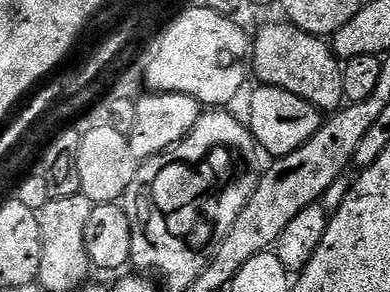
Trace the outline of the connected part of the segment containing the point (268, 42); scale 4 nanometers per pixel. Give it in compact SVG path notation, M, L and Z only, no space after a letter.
M290 22L283 24L267 24L253 36L253 72L259 75L258 83L269 88L289 90L289 94L297 94L297 98L305 98L314 108L324 114L334 113L344 107L343 99L343 64L335 55L332 45L326 39L313 35L295 27Z

